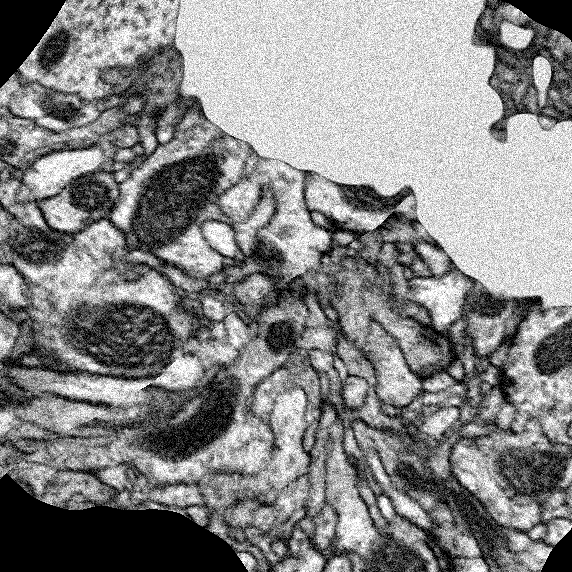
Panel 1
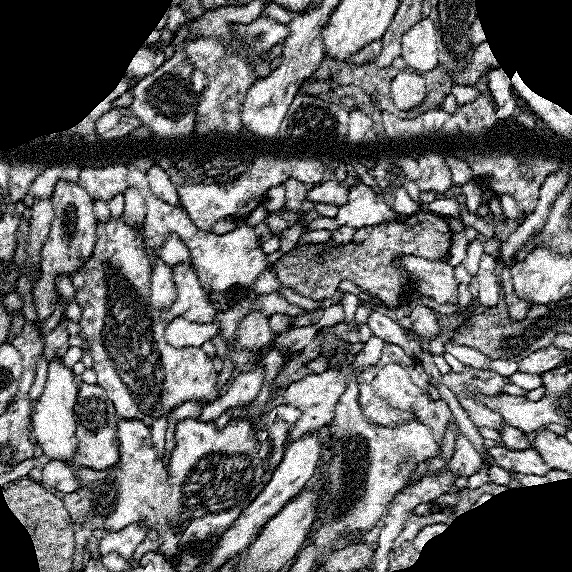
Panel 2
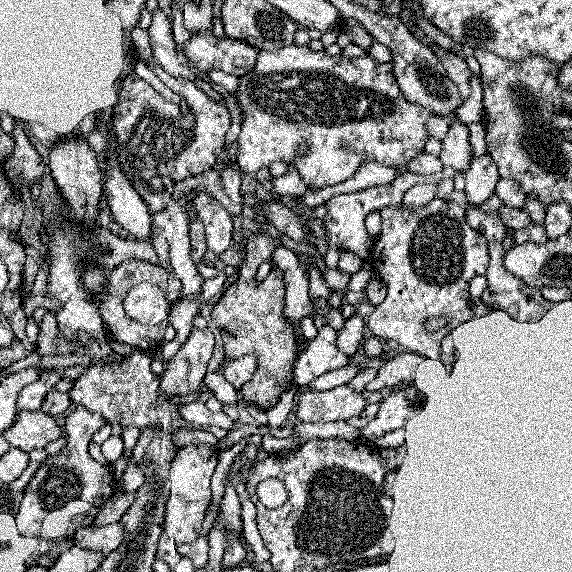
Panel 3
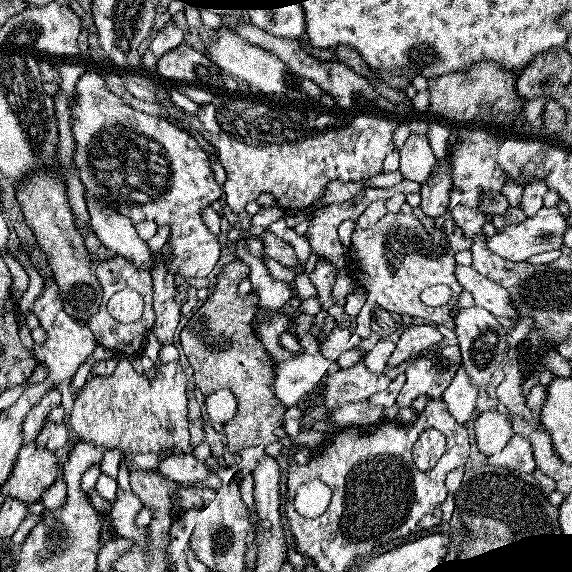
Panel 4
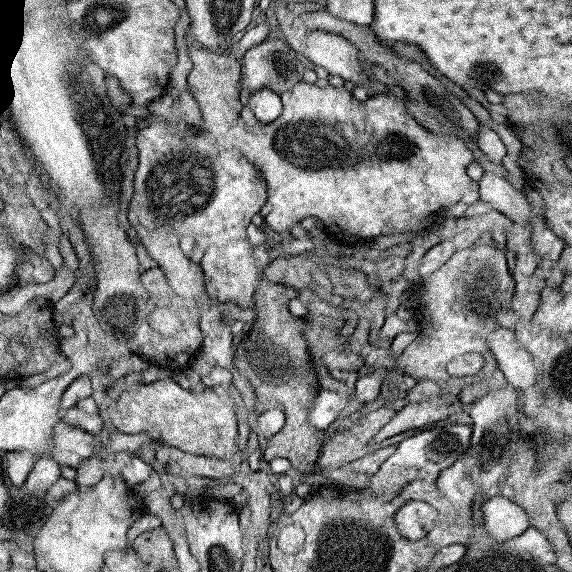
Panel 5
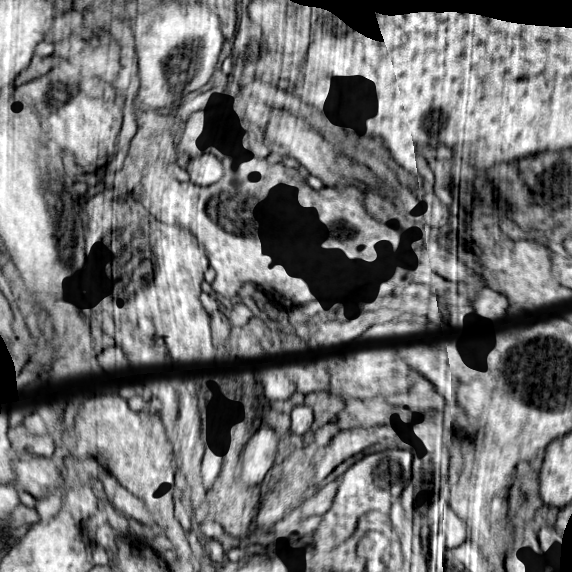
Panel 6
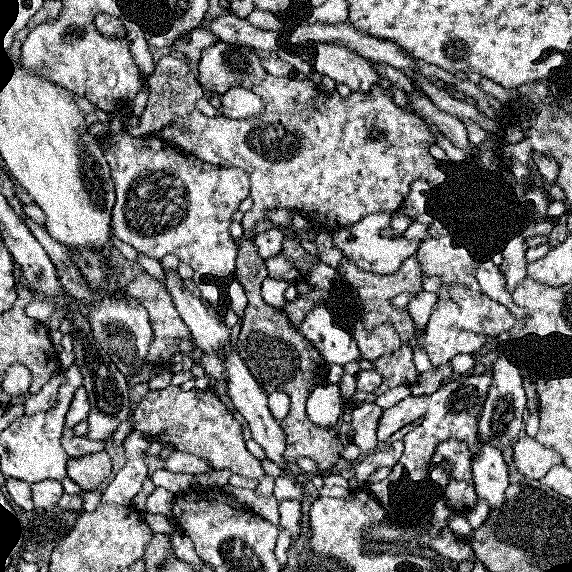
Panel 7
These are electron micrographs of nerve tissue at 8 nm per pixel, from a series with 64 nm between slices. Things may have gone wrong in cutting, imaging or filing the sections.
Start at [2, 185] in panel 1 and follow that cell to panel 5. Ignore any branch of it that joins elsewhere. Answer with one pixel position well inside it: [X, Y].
[255, 38]

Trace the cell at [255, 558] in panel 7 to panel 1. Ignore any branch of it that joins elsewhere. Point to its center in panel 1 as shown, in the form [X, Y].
[470, 466]

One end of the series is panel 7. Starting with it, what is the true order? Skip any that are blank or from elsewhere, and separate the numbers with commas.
7, 6, 5, 4, 3, 2, 1

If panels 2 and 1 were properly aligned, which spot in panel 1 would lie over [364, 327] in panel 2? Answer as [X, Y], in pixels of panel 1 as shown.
[311, 345]

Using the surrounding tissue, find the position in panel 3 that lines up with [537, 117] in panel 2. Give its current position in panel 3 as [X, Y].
[366, 565]

